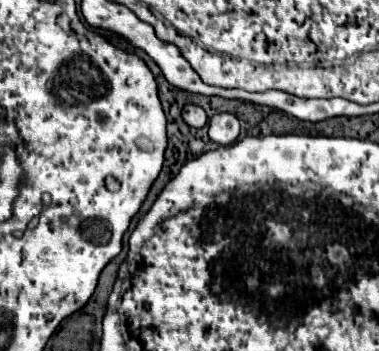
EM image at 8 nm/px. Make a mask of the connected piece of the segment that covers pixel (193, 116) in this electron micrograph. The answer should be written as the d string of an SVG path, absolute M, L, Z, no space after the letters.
M186 104L186 106L182 108L182 118L184 118L184 122L186 122L188 126L192 126L192 128L202 128L202 126L206 124L206 120L208 120L204 108L200 108L200 106L196 106L196 104Z

